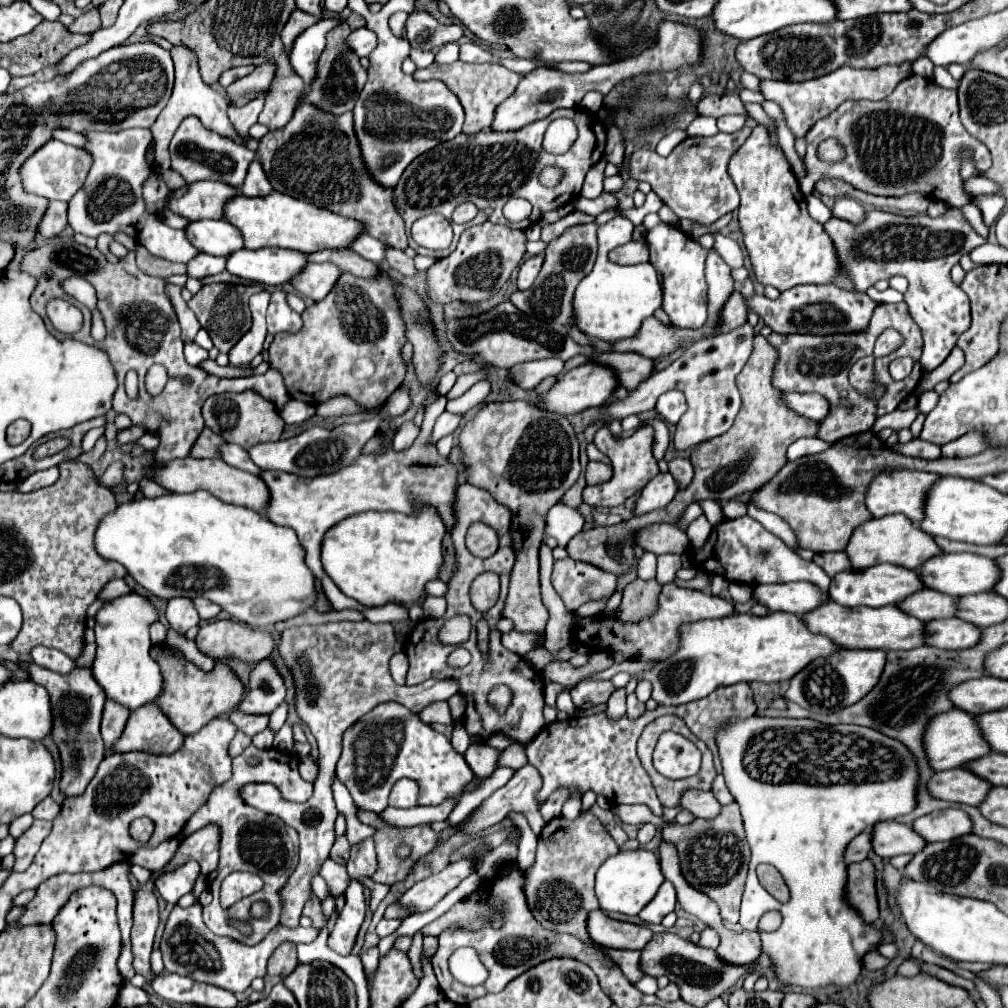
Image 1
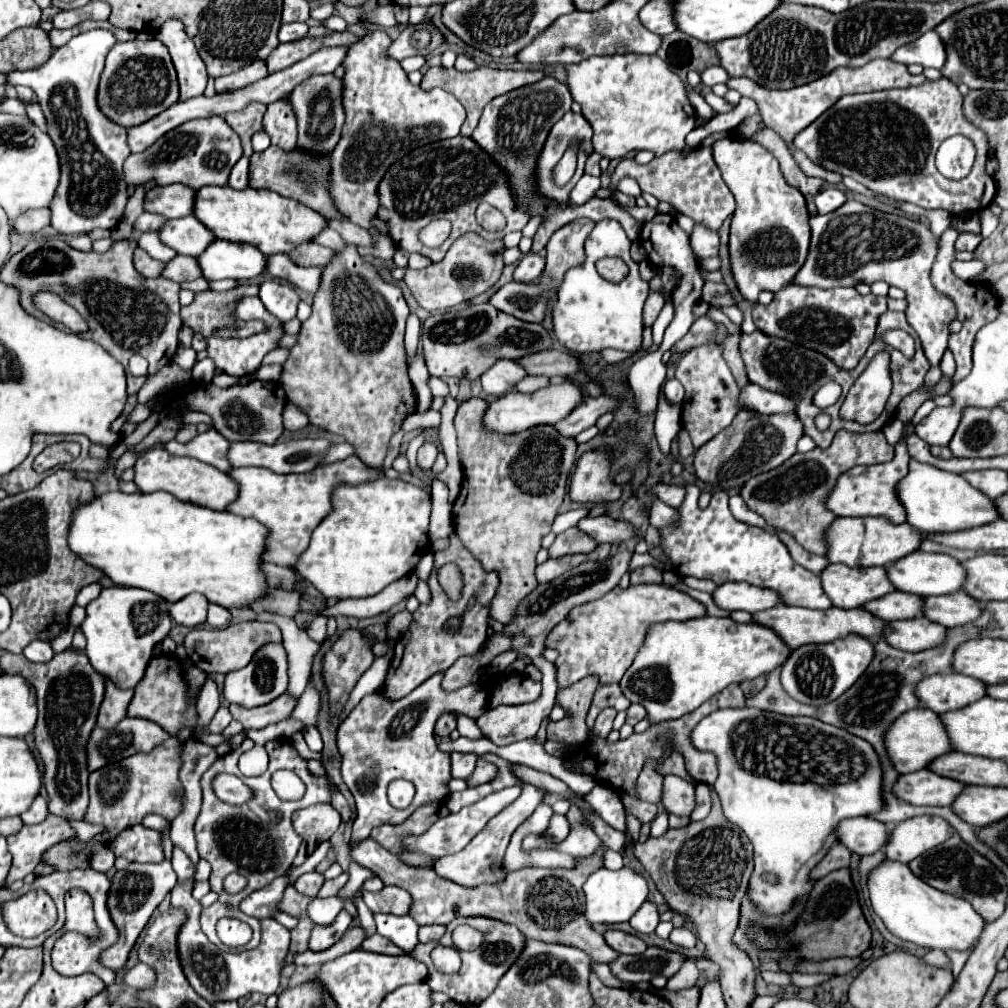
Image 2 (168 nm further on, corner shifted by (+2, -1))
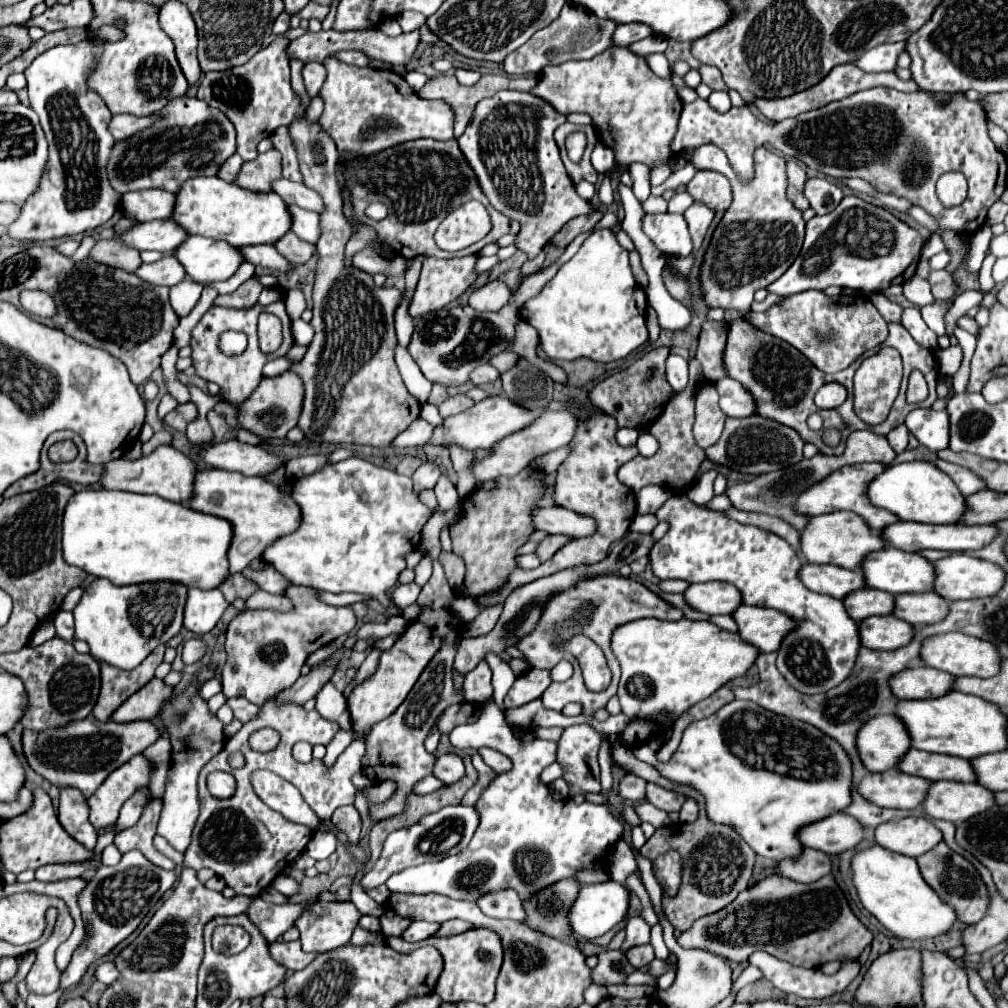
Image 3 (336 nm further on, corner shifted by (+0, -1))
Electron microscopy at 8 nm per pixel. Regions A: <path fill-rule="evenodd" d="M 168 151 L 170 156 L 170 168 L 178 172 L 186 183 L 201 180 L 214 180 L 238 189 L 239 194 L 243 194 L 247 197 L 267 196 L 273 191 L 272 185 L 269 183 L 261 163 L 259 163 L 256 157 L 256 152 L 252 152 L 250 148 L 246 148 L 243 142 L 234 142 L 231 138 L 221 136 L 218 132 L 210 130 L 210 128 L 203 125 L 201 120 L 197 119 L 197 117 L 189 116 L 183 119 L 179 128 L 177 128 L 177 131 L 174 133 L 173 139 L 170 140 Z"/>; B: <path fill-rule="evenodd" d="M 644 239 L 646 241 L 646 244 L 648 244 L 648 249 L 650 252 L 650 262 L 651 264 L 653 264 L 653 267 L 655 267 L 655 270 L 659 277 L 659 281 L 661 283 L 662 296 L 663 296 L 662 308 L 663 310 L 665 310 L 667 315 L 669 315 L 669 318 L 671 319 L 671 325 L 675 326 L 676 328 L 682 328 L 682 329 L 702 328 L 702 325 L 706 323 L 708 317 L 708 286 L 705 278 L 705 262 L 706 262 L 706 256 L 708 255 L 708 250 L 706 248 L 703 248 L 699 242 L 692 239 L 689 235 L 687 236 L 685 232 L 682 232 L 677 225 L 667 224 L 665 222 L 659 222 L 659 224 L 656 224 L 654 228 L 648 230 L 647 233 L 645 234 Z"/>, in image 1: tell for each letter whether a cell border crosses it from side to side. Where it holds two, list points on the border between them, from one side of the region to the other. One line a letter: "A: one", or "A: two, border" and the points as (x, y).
A: two, border (256, 157), (248, 165), (239, 190)
B: one

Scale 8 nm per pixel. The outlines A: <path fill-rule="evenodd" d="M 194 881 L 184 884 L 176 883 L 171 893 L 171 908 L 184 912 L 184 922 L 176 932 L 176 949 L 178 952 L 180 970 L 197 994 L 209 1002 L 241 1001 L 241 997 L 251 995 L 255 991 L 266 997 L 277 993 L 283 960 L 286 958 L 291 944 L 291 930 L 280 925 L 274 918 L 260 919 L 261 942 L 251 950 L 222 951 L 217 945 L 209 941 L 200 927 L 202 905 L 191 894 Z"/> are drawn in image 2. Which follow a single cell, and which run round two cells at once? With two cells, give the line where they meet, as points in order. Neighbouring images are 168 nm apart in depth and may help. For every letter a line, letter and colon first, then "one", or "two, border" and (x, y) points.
A: one

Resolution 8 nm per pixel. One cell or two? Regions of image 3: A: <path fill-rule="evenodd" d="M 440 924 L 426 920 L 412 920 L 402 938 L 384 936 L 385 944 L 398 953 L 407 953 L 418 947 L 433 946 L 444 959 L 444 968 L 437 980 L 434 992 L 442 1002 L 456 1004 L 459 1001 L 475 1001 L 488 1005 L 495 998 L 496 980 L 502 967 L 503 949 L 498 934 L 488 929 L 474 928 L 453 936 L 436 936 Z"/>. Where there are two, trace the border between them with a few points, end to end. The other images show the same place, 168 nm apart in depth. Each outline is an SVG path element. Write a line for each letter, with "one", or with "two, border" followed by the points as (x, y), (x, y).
A: two, border (435, 936), (431, 935), (417, 941), (402, 939)

